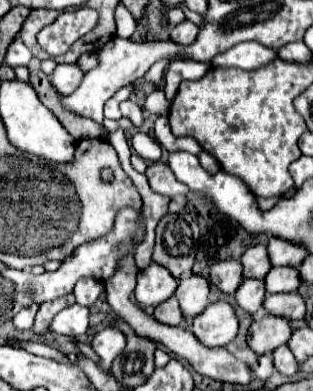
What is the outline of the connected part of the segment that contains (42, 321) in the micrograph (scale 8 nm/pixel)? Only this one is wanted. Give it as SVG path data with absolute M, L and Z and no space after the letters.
M67 294L67 296L63 296L63 298L53 300L53 302L43 302L41 308L39 308L39 312L37 312L33 330L35 330L37 334L47 332L51 320L55 318L55 314L59 314L63 308L67 308L67 306L71 306L71 304L75 304L75 296L73 296L73 294Z

